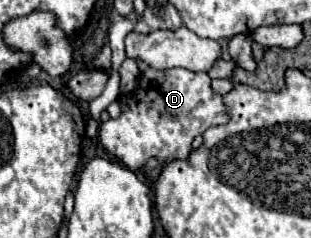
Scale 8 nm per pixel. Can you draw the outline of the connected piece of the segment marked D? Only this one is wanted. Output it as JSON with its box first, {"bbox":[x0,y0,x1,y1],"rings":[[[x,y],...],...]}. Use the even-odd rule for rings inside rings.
{"bbox":[99,62,229,168],"rings":[[[139,62],[141,80],[139,90],[133,96],[119,98],[123,114],[113,122],[103,122],[99,128],[99,140],[107,152],[117,156],[127,168],[141,168],[151,156],[165,164],[171,158],[187,158],[191,154],[191,142],[197,134],[203,134],[209,126],[227,122],[229,114],[223,106],[223,98],[209,86],[207,72],[191,70],[153,70]]]}

